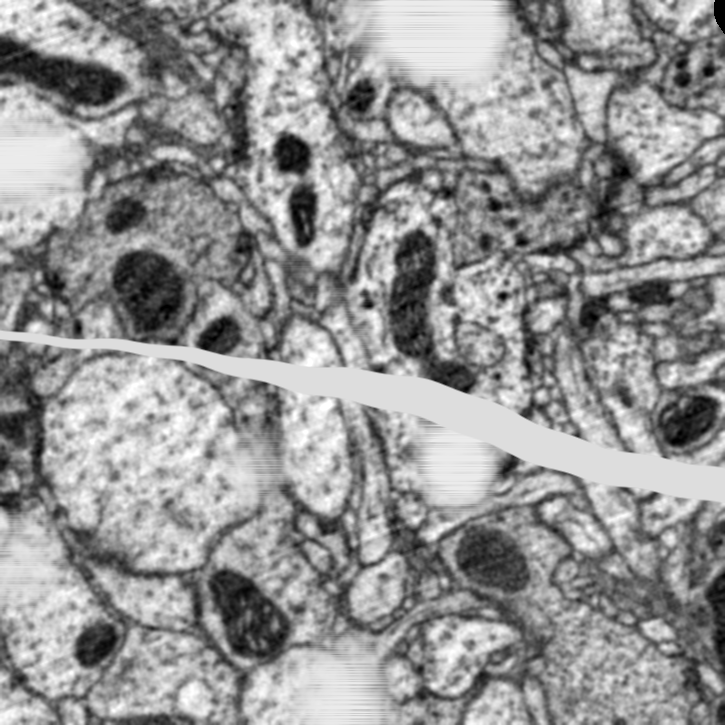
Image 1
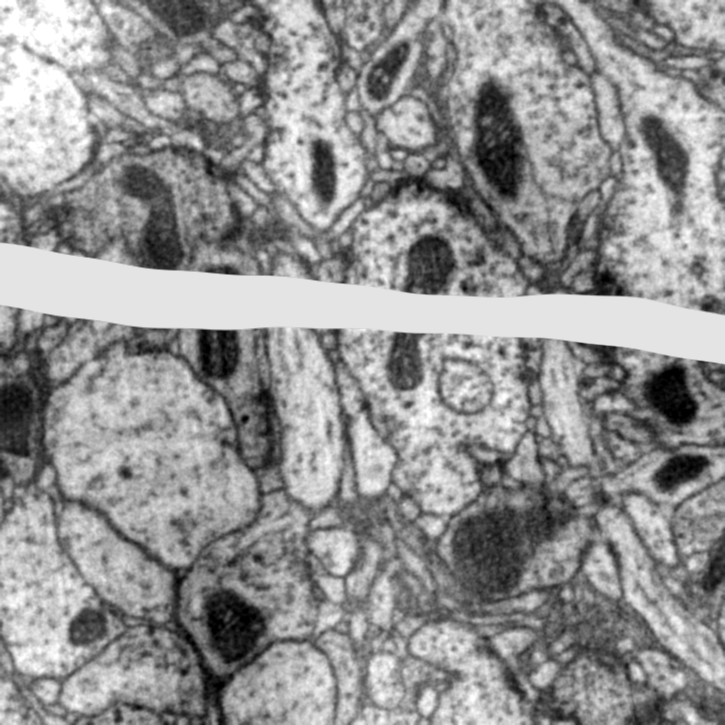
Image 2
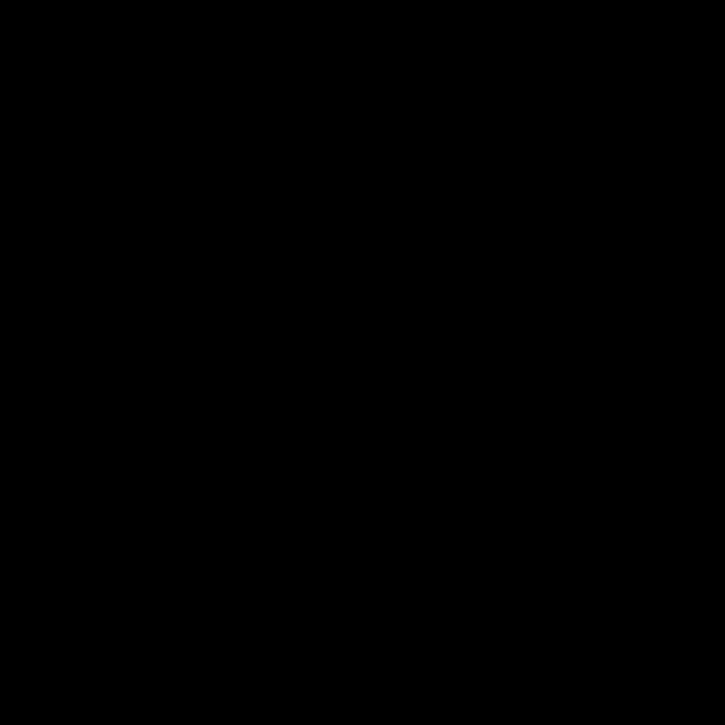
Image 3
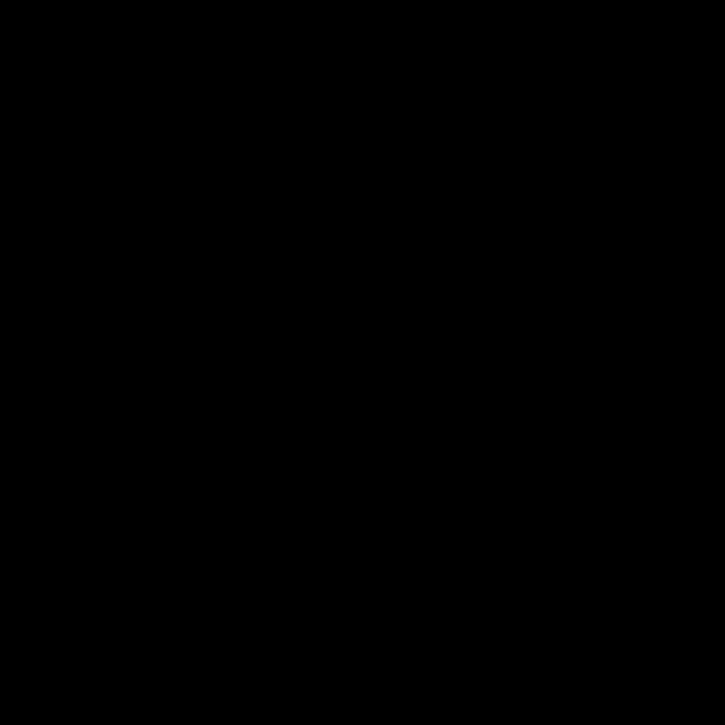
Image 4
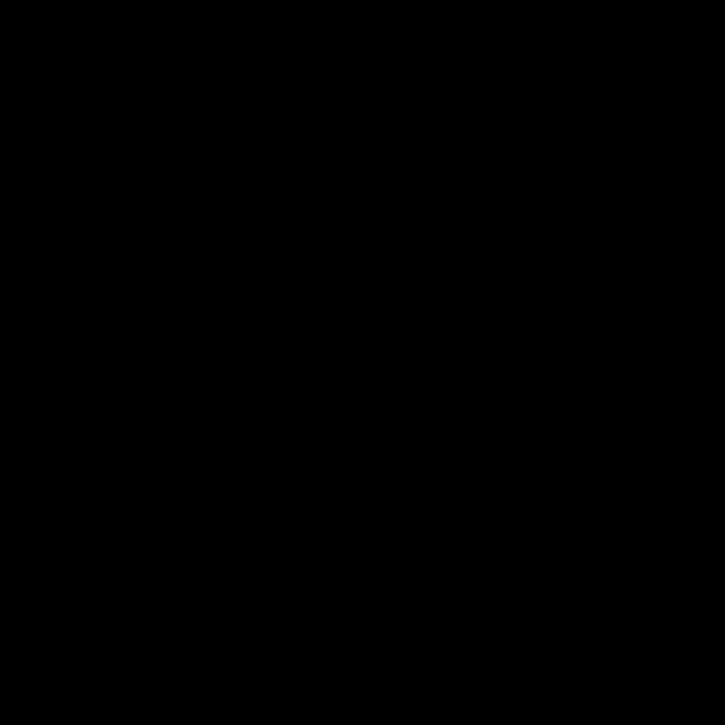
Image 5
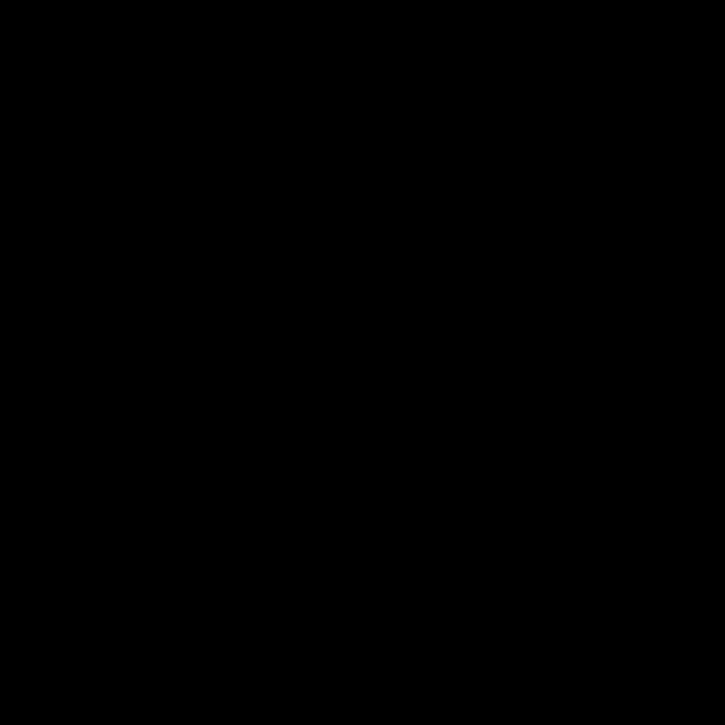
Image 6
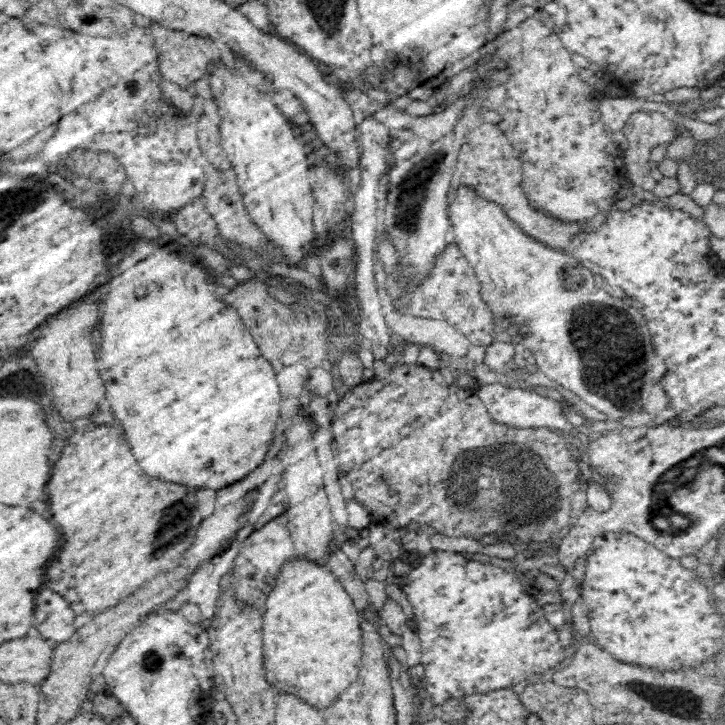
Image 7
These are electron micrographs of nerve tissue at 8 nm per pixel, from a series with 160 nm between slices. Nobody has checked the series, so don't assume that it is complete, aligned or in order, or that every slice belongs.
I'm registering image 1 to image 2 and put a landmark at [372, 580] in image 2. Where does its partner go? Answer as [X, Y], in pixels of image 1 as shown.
[386, 570]

